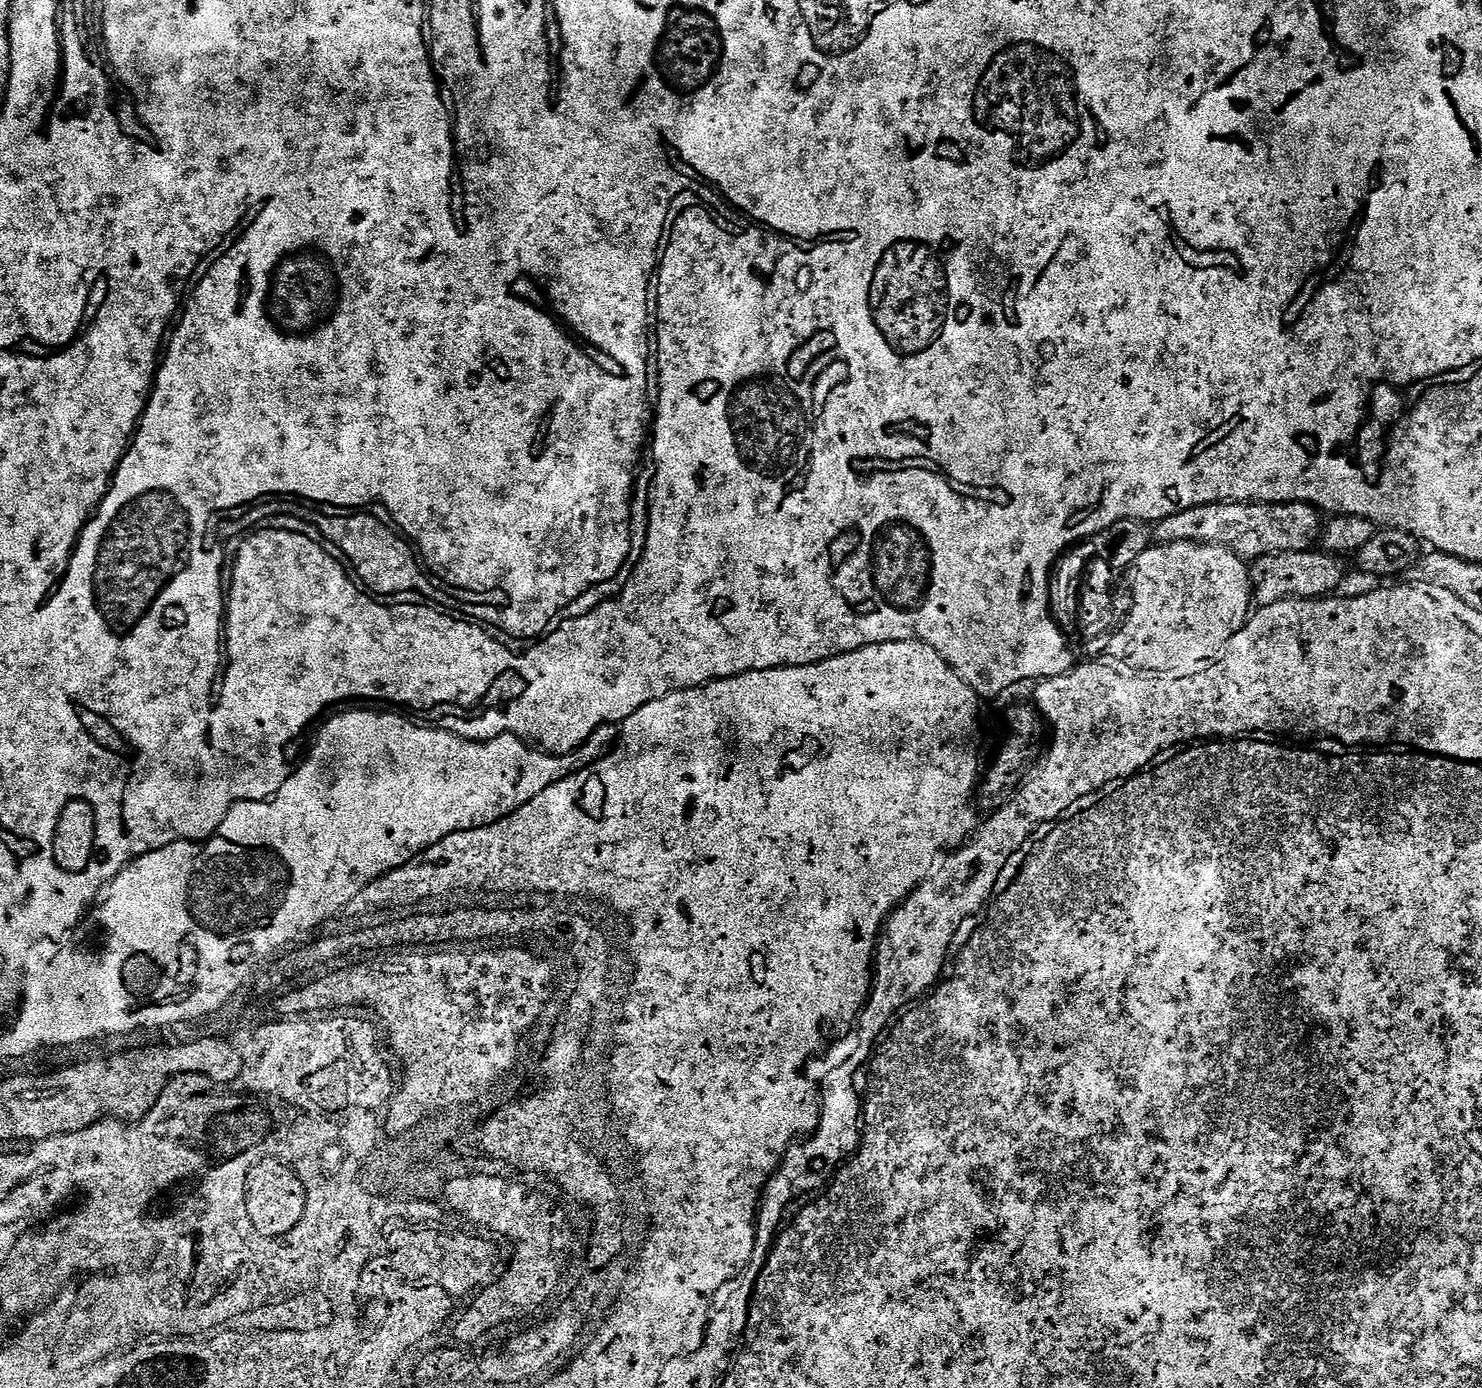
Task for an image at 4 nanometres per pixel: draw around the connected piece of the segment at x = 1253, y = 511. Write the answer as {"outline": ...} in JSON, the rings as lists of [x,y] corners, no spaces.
{"outline":[[[1207,504],[1182,510],[1153,527],[1153,541],[1173,544],[1176,541],[1195,544],[1221,544],[1234,554],[1253,562],[1260,556],[1275,552],[1313,551],[1317,547],[1322,529],[1322,516],[1311,504]]]}

